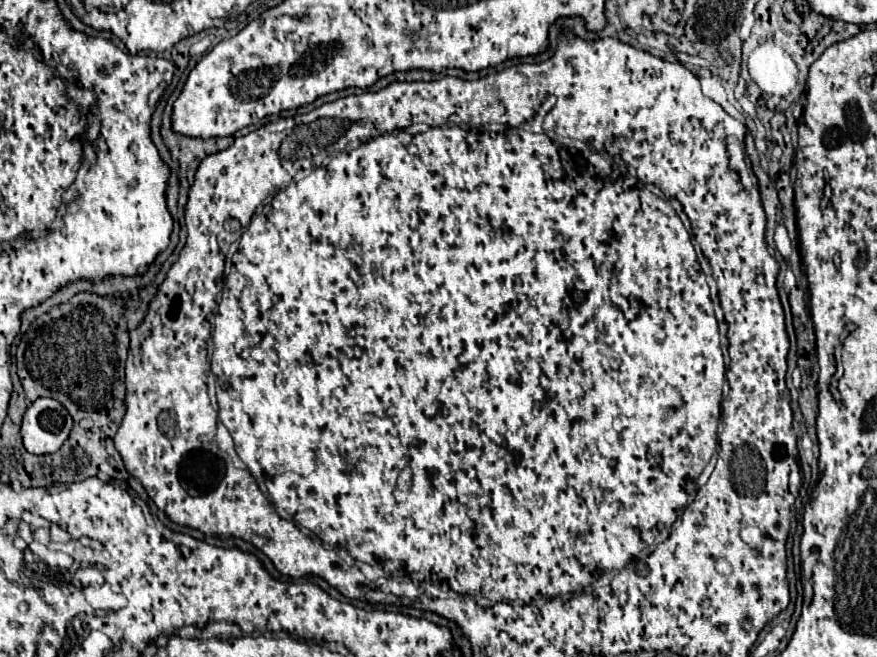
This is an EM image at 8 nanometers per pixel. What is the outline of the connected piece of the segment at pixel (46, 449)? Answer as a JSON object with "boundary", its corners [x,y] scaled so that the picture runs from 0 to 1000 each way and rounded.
{"boundary":[[[42,606],[26,633],[26,679],[35,691],[60,691],[76,670],[81,648],[79,627],[65,609]]]}

